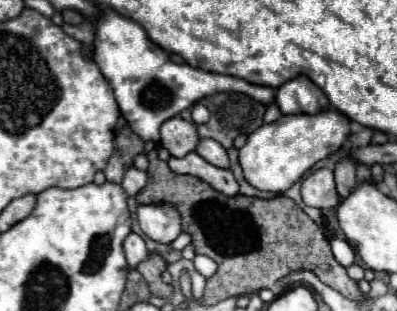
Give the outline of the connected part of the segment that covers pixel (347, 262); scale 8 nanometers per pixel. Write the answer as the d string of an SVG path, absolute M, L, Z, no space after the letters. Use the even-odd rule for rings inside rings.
M334 237L332 239L332 251L334 251L334 257L338 259L338 263L342 267L350 267L354 263L354 251L352 251L352 247L344 239Z

